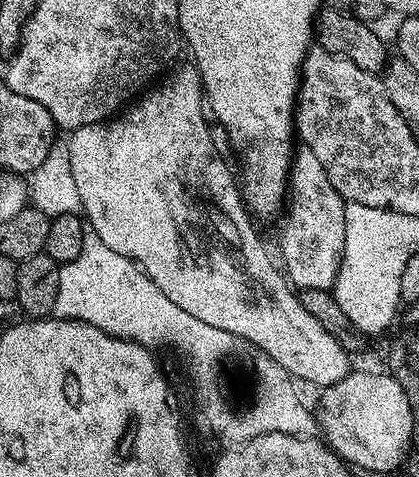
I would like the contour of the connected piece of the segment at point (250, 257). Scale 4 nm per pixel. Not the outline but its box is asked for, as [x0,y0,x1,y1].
[67,63,352,387]

